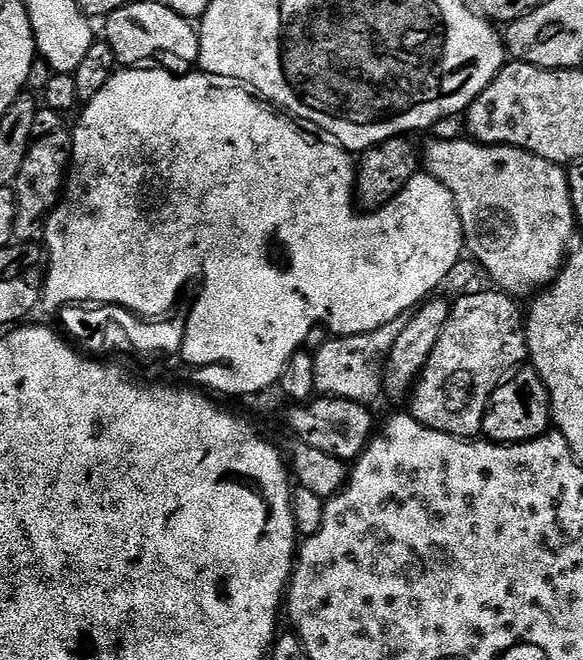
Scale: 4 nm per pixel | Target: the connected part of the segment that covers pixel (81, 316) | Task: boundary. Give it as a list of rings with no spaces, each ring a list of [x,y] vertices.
[[[70,304],[61,308],[58,313],[58,319],[61,320],[63,331],[71,338],[76,338],[80,344],[79,347],[87,353],[98,354],[106,340],[106,328],[108,321],[120,328],[128,340],[129,344],[138,352],[144,354],[176,354],[183,351],[185,330],[187,328],[187,315],[185,313],[175,313],[169,318],[159,320],[149,320],[141,318],[135,313],[126,311],[122,307],[107,304]]]

